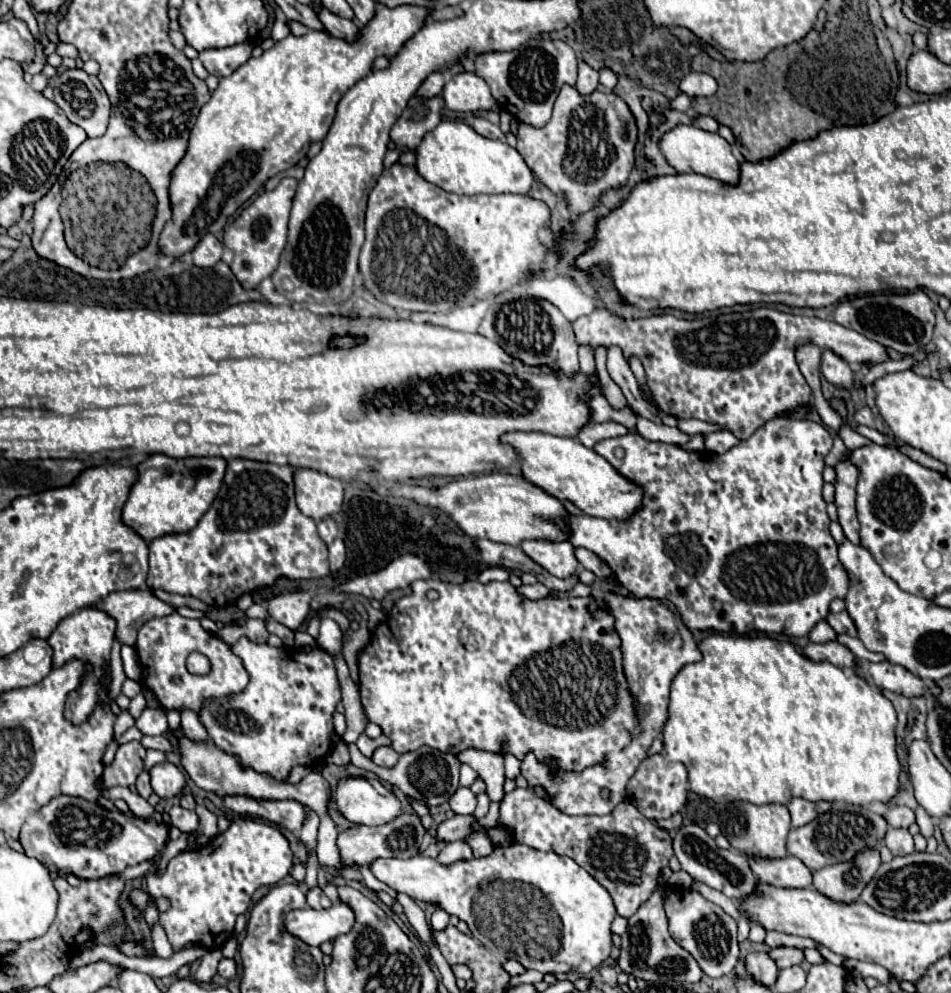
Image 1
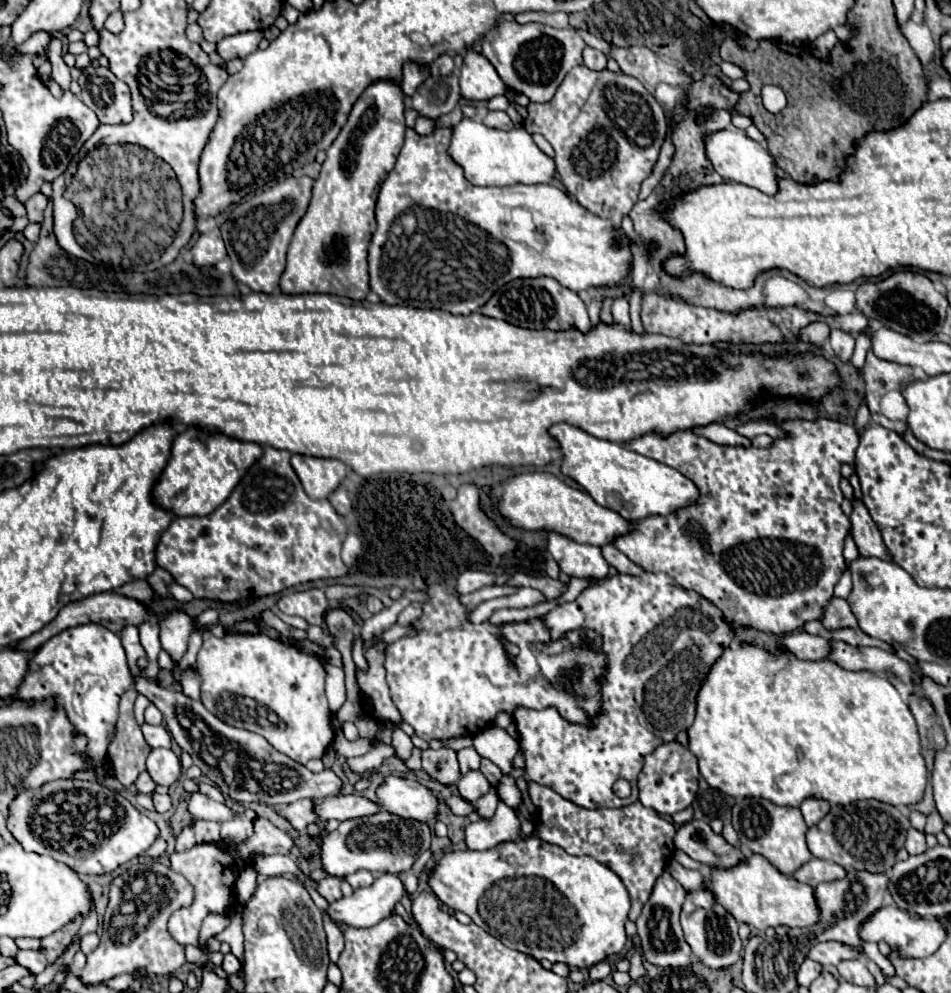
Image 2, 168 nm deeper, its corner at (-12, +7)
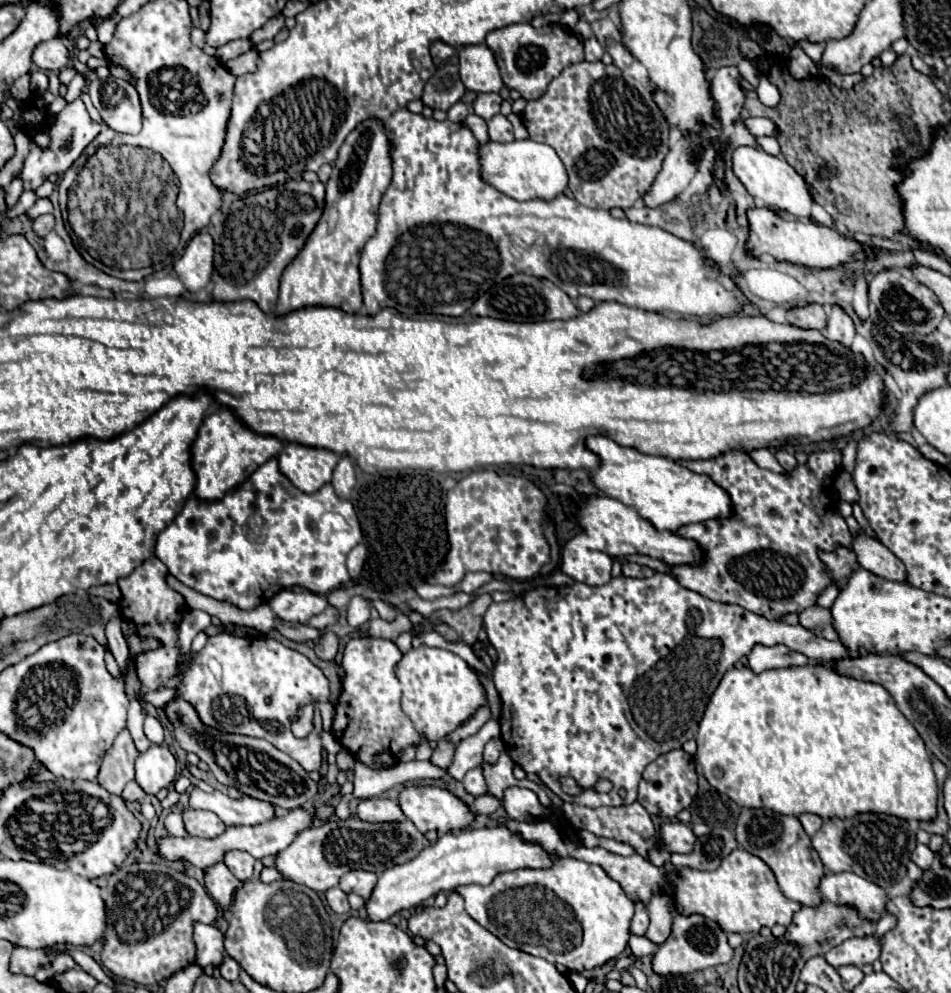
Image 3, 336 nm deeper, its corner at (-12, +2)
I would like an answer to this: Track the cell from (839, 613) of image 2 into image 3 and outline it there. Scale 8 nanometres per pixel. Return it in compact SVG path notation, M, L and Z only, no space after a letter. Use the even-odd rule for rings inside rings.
M814 605L814 607L804 609L800 613L800 625L806 627L806 629L810 629L812 633L824 637L824 639L830 639L830 641L838 639L836 629L832 629L832 615L828 613L826 607Z

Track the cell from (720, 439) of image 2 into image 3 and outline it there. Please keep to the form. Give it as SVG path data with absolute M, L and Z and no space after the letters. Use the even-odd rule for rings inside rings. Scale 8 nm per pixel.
M752 449L752 451L748 451L748 455L758 467L764 467L764 469L770 469L770 471L776 471L776 473L784 473L780 463L776 461L776 457L768 449Z

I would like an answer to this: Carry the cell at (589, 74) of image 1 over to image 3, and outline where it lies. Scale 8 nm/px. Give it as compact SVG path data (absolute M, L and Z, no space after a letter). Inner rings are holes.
M592 37L588 41L584 41L584 53L586 53L586 61L600 61L604 55L604 49L600 47L600 43Z

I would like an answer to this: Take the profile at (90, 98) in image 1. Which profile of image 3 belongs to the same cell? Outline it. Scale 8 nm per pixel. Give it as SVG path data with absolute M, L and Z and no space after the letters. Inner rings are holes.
M116 77L94 79L88 83L88 95L104 123L120 133L138 133L142 109L132 83Z

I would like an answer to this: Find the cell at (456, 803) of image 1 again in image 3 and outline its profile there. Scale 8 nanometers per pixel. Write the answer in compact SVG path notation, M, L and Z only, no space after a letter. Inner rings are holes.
M476 767L476 769L470 769L464 777L464 789L466 793L478 797L478 795L484 795L486 793L486 781L484 781L484 775L482 775L482 767Z

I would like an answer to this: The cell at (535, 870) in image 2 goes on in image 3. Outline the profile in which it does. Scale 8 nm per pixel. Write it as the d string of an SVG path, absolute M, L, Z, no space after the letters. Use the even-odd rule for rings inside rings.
M554 859L548 869L516 869L506 871L494 877L490 885L462 885L454 889L462 895L466 913L504 941L508 947L542 957L550 963L560 963L570 971L590 971L604 965L610 959L618 959L630 937L630 919L634 915L632 899L620 889L620 883L614 881L600 865L592 865L578 859Z

